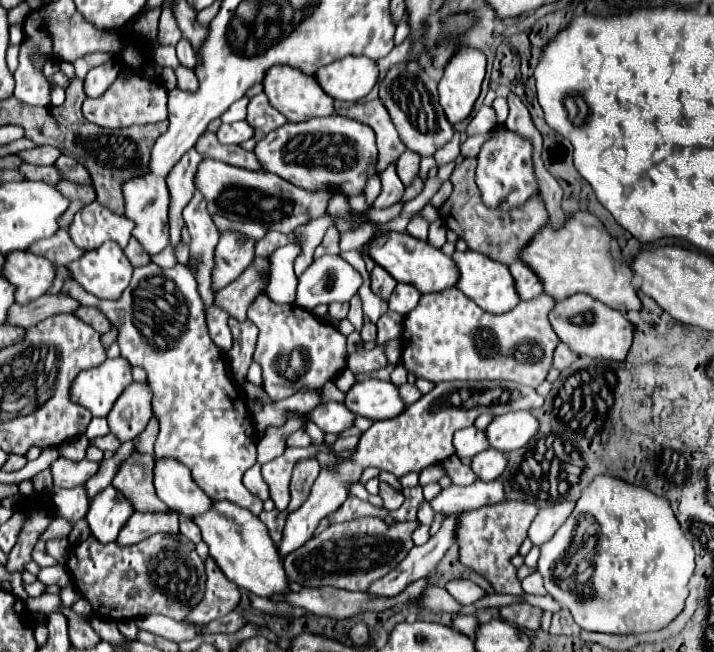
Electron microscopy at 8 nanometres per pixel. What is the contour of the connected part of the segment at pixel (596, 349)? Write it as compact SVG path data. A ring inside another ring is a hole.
M577 293L559 301L549 313L549 321L553 325L553 331L559 335L559 339L565 341L577 355L623 361L633 343L631 321L621 311L607 307L605 303L585 293Z

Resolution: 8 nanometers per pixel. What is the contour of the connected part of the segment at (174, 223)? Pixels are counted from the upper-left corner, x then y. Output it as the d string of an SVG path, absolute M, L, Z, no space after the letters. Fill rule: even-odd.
M191 149L189 153L183 155L183 159L175 165L175 169L167 177L167 187L171 193L171 207L169 207L169 221L171 221L171 245L175 245L181 239L181 229L185 227L183 221L183 209L185 205L193 199L195 185L193 185L193 175L203 157Z

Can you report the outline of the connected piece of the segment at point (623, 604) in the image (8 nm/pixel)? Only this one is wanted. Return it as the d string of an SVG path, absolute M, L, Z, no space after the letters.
M597 475L593 477L593 481L587 485L587 489L581 493L579 501L575 503L575 509L573 513L567 517L567 521L557 529L557 533L541 545L541 557L537 561L537 571L543 575L543 581L545 581L545 589L547 593L561 605L561 607L567 607L573 615L573 619L587 631L603 631L603 633L645 633L645 631L657 631L661 627L665 627L671 619L677 617L677 613L683 609L683 603L685 603L685 597L689 593L687 585L689 585L689 579L693 575L693 569L695 569L695 551L693 551L693 545L685 539L681 527L679 527L679 521L675 519L671 507L669 507L669 501L647 491L645 487L639 487L639 485L631 485L623 479L617 479L617 477L611 477L611 475Z

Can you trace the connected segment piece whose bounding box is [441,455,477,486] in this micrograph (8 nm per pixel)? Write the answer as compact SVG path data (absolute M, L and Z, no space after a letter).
M455 455L453 457L447 457L445 461L441 461L441 467L445 469L447 477L459 486L468 486L477 479L477 475L471 471L469 465L463 465Z

